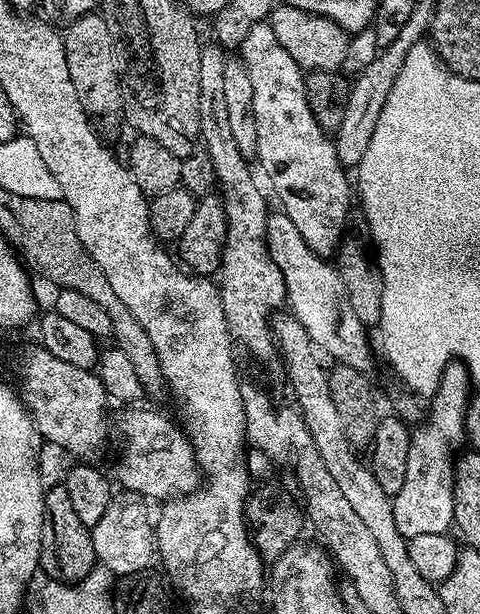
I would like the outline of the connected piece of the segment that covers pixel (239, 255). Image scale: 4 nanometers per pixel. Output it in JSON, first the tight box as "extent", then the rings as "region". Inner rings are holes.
{"extent":[200,44,287,361],"region":[[[208,44],[200,55],[200,141],[216,169],[216,189],[224,203],[226,238],[220,270],[220,292],[231,338],[236,339],[254,357],[262,361],[275,360],[276,333],[270,316],[287,304],[286,284],[280,267],[266,246],[266,197],[250,174],[251,162],[240,155],[232,126],[228,120],[228,102],[224,96],[224,67],[228,57],[221,45]]]}

